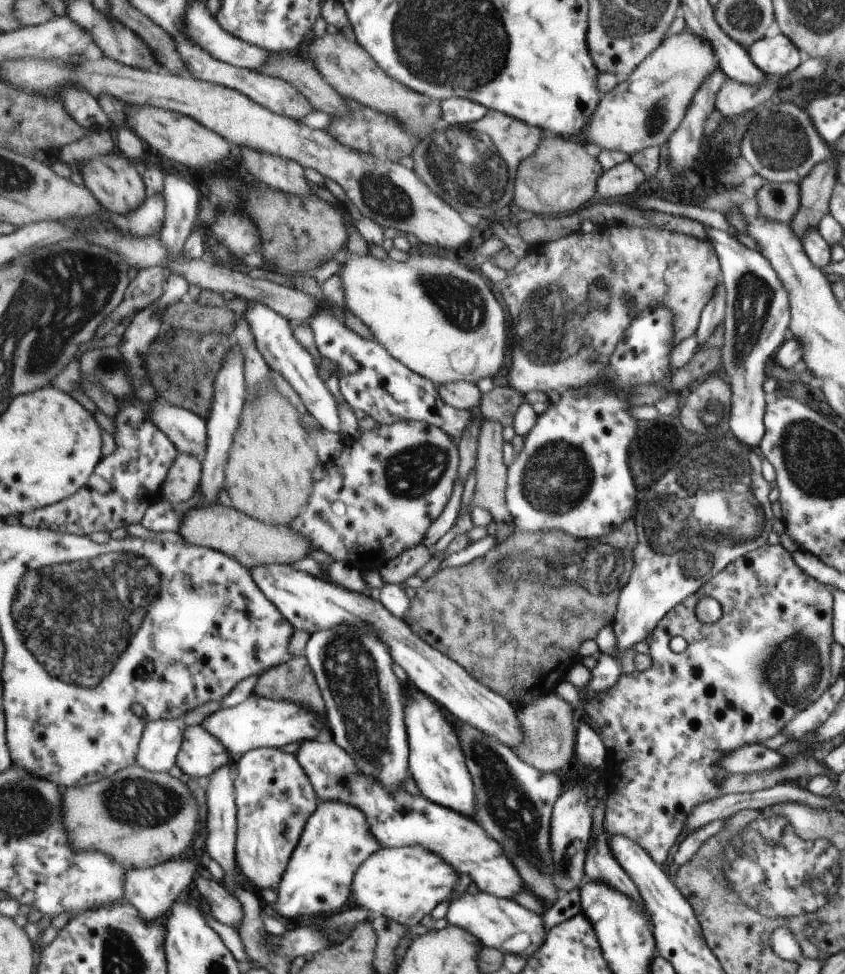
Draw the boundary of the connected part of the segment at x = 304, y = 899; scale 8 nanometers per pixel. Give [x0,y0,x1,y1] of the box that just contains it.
[273,801,380,922]

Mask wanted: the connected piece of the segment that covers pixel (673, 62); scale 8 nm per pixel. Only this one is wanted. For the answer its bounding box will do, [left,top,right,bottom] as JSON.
[581,28,719,155]

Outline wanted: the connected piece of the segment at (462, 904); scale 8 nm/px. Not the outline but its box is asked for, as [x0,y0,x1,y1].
[447,891,546,958]

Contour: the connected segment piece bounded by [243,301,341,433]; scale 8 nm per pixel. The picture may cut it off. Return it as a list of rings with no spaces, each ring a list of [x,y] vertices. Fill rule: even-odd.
[[[249,301],[247,303],[248,307],[243,316],[251,324],[257,347],[265,356],[270,369],[283,372],[285,380],[289,380],[291,386],[295,386],[295,390],[301,394],[303,404],[305,404],[304,410],[311,414],[324,429],[331,433],[339,433],[341,420],[337,415],[337,400],[329,392],[325,380],[319,376],[319,367],[315,364],[315,358],[293,336],[292,323],[261,302]]]

